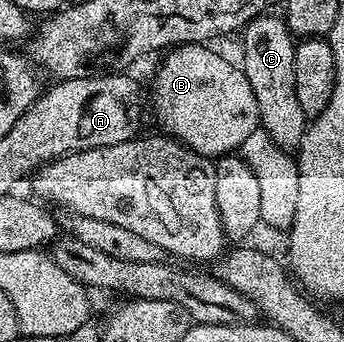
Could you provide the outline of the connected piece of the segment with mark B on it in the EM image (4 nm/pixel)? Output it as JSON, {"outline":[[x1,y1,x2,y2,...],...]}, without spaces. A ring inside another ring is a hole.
{"outline":[[181,44,173,46,163,55,160,67,156,70,156,79,152,82,152,110,156,113,156,122,167,137,179,140,204,158,215,160,225,154,239,151,240,145,258,129,258,100,254,100,254,88,246,80,243,69,228,58,223,58,208,44]]}

